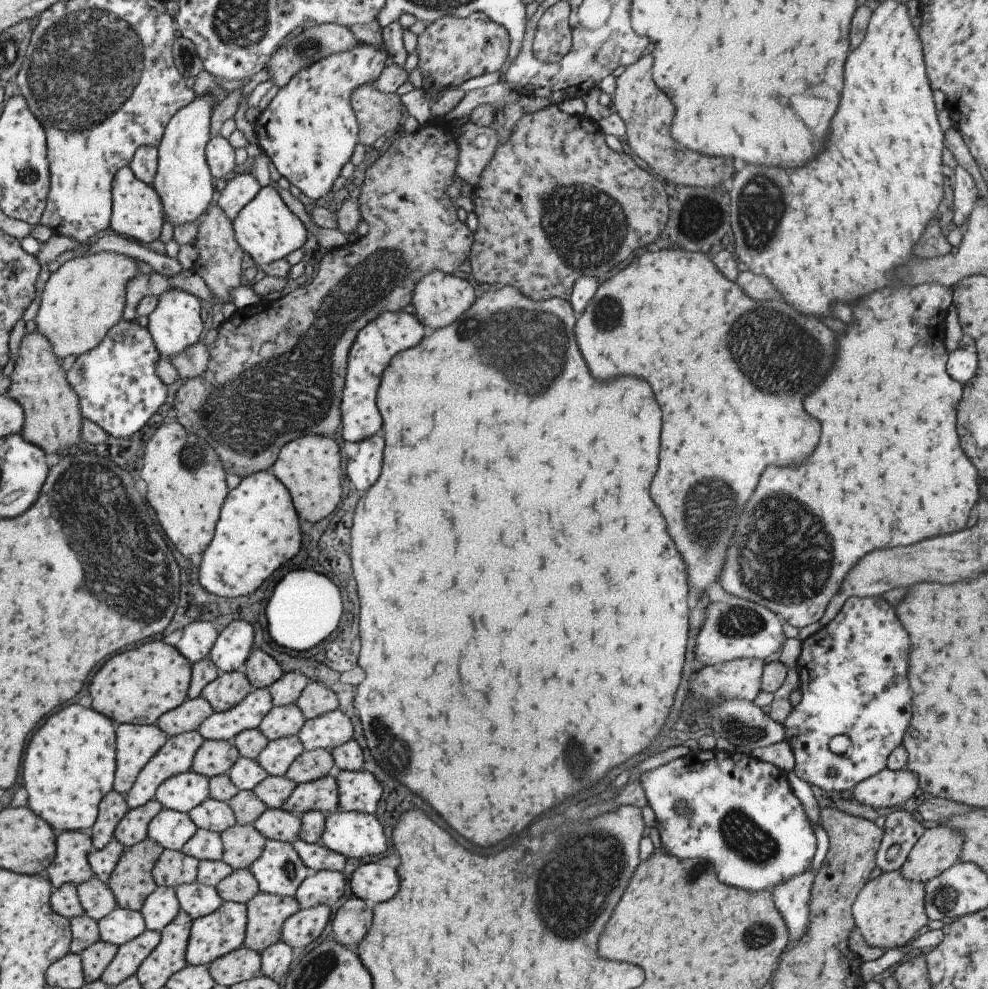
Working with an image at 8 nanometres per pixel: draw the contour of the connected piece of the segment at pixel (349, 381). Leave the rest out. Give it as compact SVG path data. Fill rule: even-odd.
M385 312L360 329L351 344L346 358L346 370L340 403L341 438L347 442L359 442L373 436L381 428L381 418L375 406L375 390L383 368L393 354L415 346L423 338L423 326L415 316L407 312Z

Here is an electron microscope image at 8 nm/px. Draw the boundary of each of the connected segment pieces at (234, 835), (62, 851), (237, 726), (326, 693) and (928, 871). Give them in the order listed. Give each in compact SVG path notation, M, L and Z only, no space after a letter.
M252 824L234 825L220 833L222 862L232 870L249 868L261 856L266 839Z
M63 831L55 840L53 862L45 868L45 878L52 889L63 884L79 885L92 878L87 856L93 851L88 833Z
M268 688L253 689L239 704L221 713L212 713L196 729L203 739L231 741L238 733L257 729L273 702Z
M309 681L294 704L305 719L313 719L339 708L337 694L316 681Z
M926 825L899 868L903 880L925 883L956 864L963 838L947 826Z

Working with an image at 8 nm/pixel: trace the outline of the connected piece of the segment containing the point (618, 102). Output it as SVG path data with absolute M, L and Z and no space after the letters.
M646 53L637 62L625 67L616 78L613 95L615 111L623 120L624 138L629 149L665 182L687 186L713 186L731 176L731 160L709 158L697 152L689 152L671 138L669 120L673 120L673 104L655 88L651 80L651 53Z

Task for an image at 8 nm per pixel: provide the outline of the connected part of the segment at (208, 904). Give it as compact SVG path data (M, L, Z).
M196 881L177 886L174 892L180 910L187 912L192 920L214 912L223 902L214 887L199 884Z

